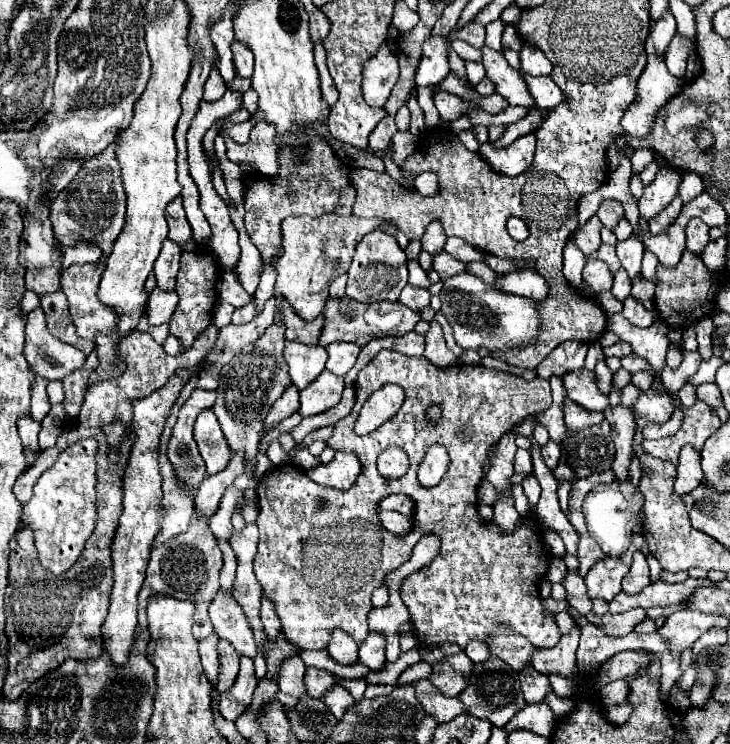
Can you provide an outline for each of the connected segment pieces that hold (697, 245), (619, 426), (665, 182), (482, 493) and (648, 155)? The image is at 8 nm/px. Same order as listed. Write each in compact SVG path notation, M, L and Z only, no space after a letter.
M690 219L686 225L686 249L700 255L708 243L708 225L700 219Z
M606 409L604 419L612 427L612 441L616 447L616 457L612 461L612 471L618 481L630 481L630 459L632 459L632 437L636 431L636 421L632 409Z
M662 167L656 173L654 181L644 187L644 193L638 201L638 207L640 207L640 215L646 221L650 221L654 215L658 215L672 201L672 197L678 191L680 179L682 177L678 177L678 173L674 173L668 167Z
M482 479L480 487L478 487L478 501L486 503L486 505L494 505L494 497L498 497L498 491L486 479Z
M636 149L632 153L632 171L640 173L650 161L654 161L654 151L652 149Z

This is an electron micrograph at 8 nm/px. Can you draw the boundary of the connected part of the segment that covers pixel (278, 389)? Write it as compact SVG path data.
M272 325L266 333L246 345L242 353L238 353L220 375L220 385L216 389L218 399L214 405L214 413L222 425L222 431L228 439L232 451L246 451L246 475L252 475L254 455L258 451L258 443L262 437L262 421L270 407L280 399L284 389L292 385L288 375L288 365L284 361L284 325Z

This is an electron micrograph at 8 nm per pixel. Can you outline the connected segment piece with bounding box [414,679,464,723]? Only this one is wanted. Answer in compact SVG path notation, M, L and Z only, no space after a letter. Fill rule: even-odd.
M422 679L414 683L416 689L416 697L422 703L422 709L426 709L426 713L430 717L434 717L438 723L446 723L452 721L456 715L464 713L464 705L460 703L458 697L446 697L442 695L430 681Z

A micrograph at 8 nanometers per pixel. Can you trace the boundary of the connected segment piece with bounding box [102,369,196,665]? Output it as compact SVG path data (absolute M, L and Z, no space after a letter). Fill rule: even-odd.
M182 369L174 373L174 377L158 391L154 391L148 397L136 399L132 405L132 421L130 421L130 431L134 435L134 443L130 449L130 459L128 467L124 471L124 481L122 481L122 515L118 521L116 537L112 541L112 563L114 563L114 587L110 595L110 607L108 607L108 617L102 625L102 635L104 635L104 645L110 651L110 657L114 665L124 665L126 655L132 645L132 635L138 625L136 619L136 609L138 609L138 591L144 581L144 571L150 559L150 549L152 541L158 535L160 523L162 523L162 477L160 477L160 465L158 465L158 445L160 445L160 435L166 423L166 417L170 415L170 409L174 401L178 399L178 393L182 385L194 375L196 371L192 369Z

